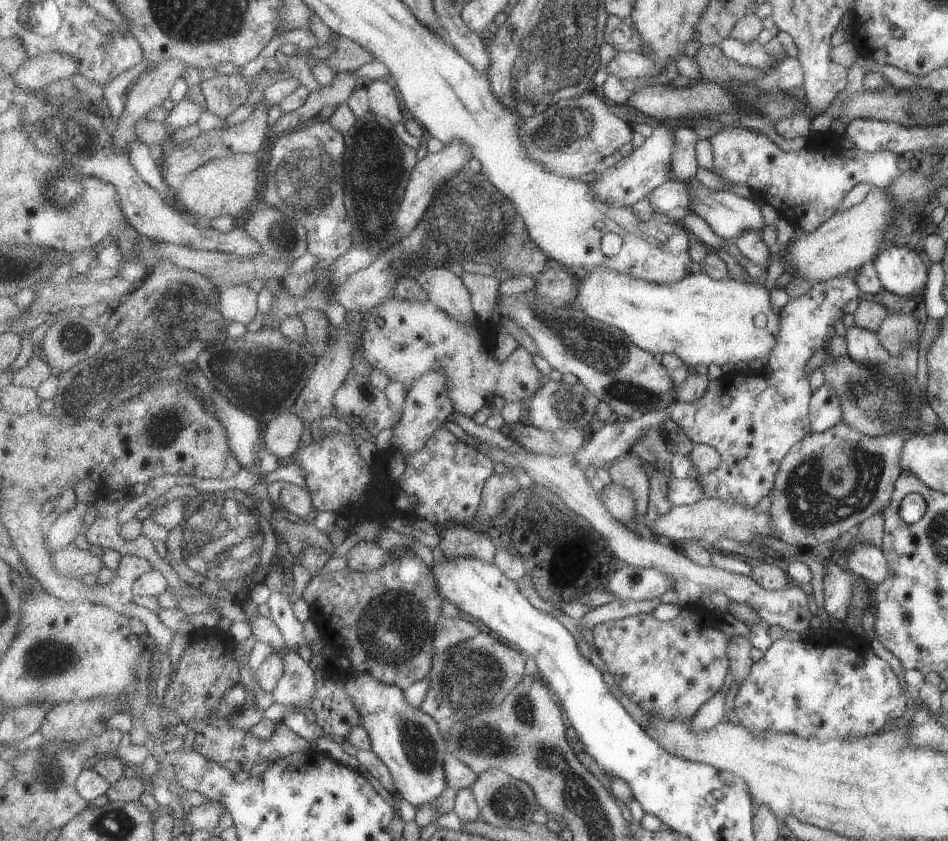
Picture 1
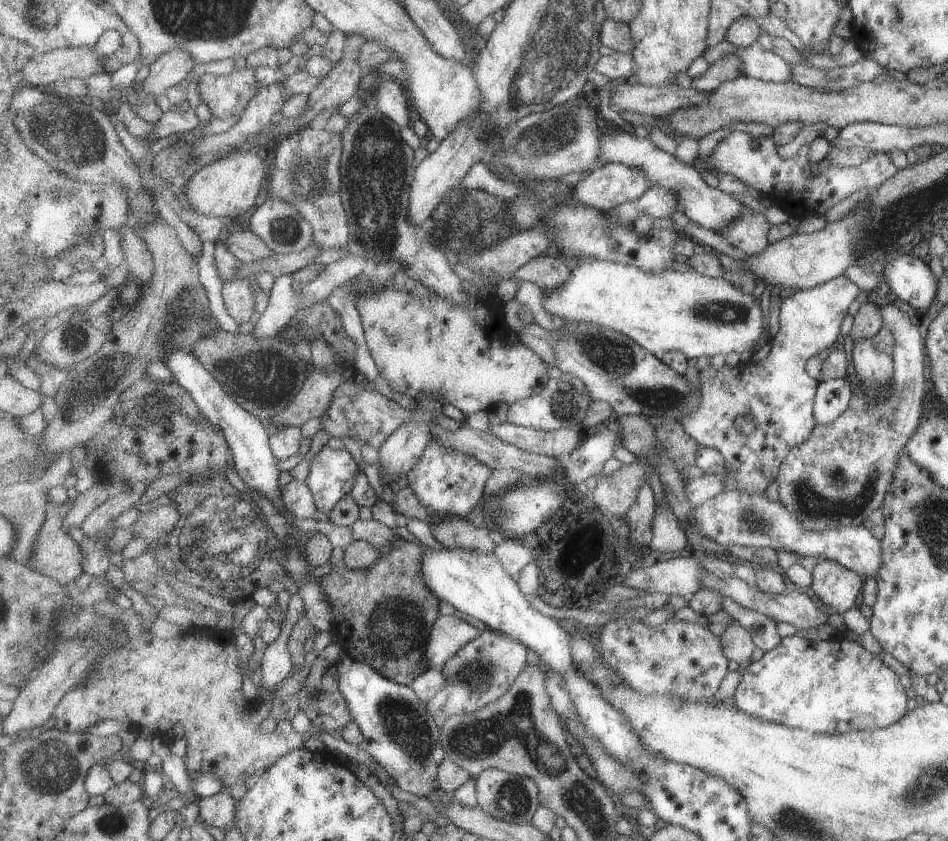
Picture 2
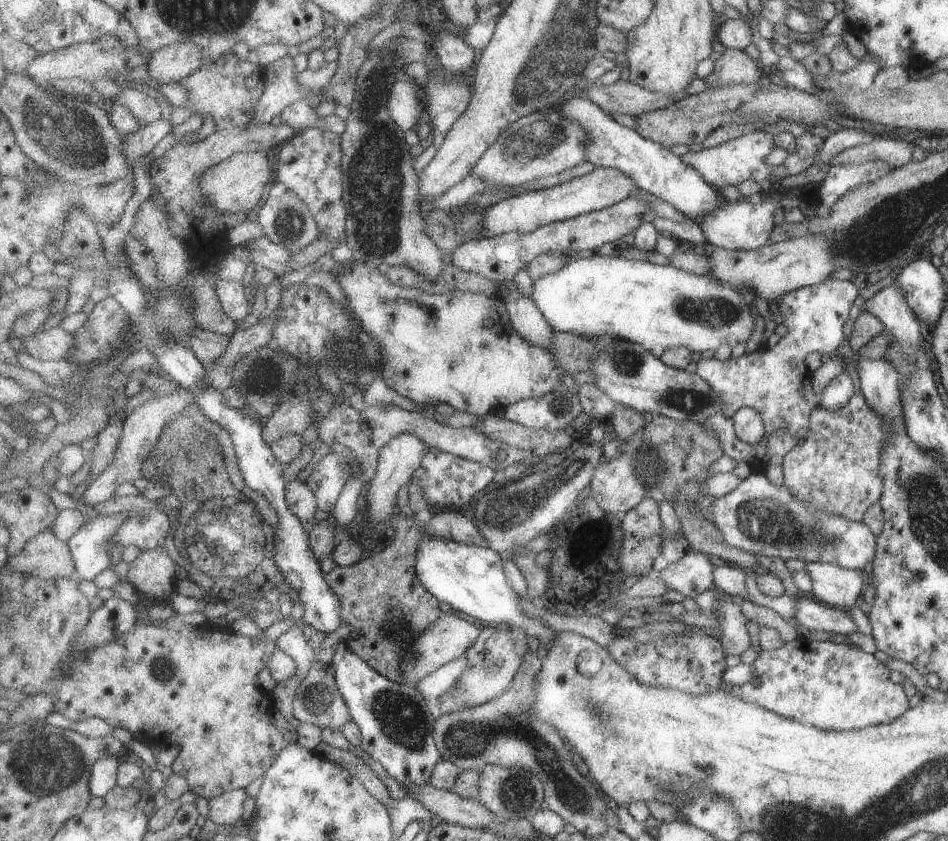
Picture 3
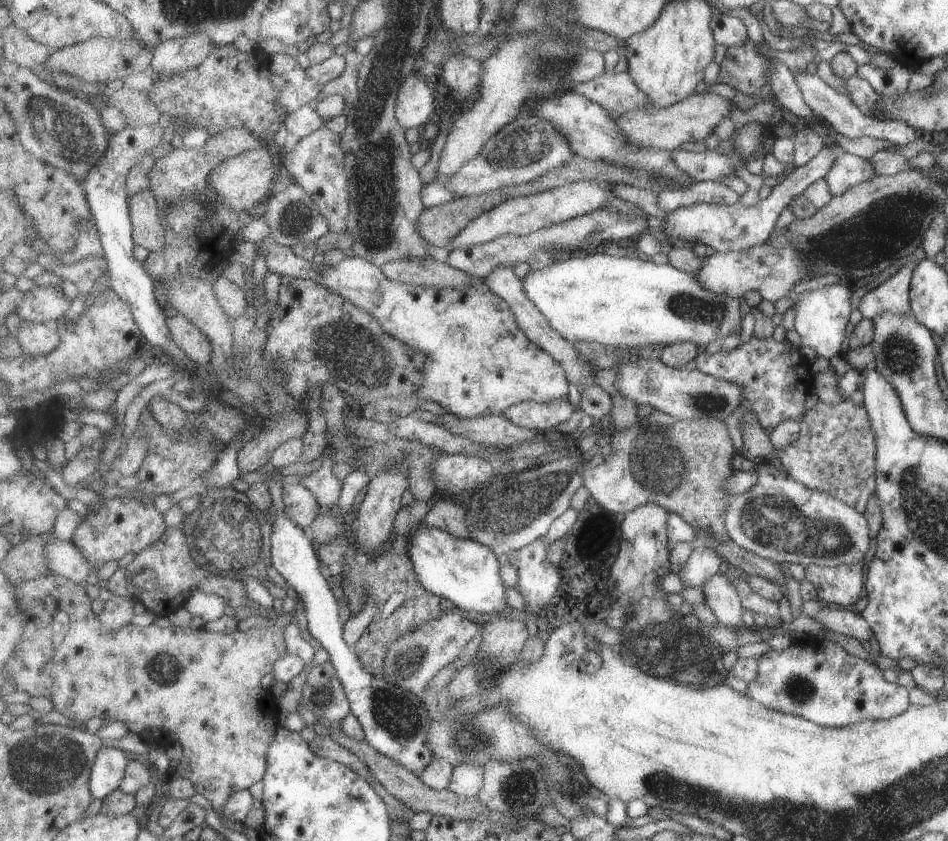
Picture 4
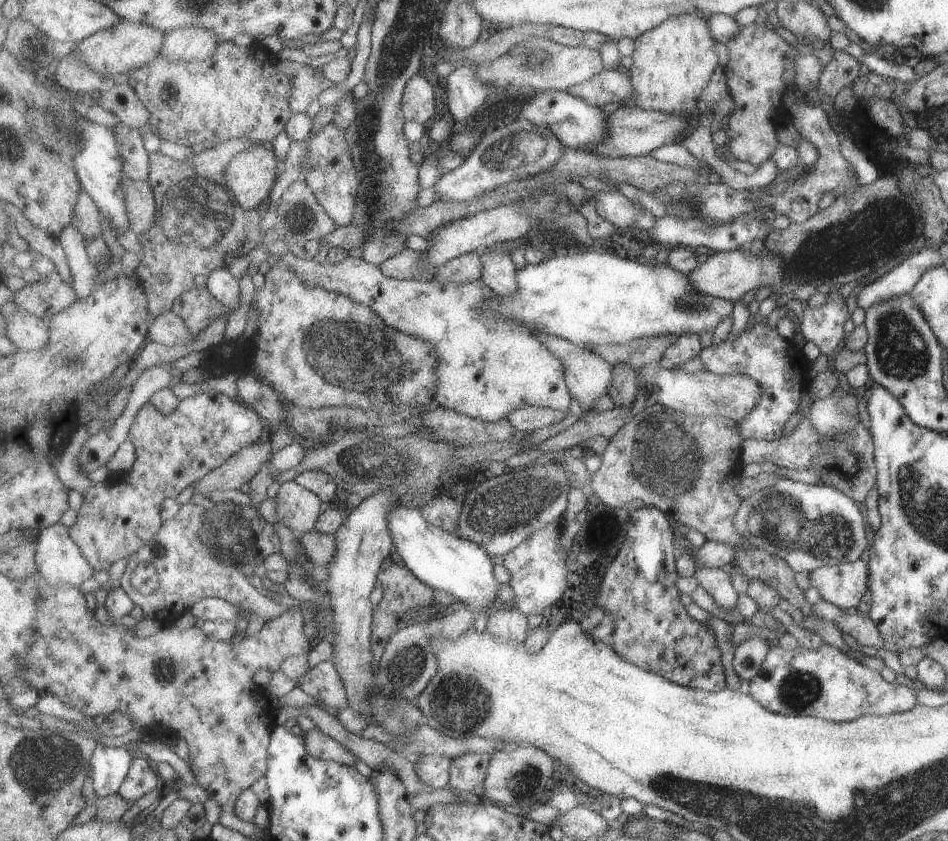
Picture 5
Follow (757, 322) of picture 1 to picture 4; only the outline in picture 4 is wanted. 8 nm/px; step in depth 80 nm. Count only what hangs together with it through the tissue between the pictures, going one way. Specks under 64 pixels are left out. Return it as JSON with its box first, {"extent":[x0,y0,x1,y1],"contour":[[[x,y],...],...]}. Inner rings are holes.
{"extent":[524,247,743,349],"contour":[[[603,247],[596,252],[577,252],[547,269],[533,270],[524,282],[528,296],[549,318],[552,326],[573,343],[590,341],[611,344],[617,349],[648,345],[666,347],[680,341],[708,345],[740,331],[743,320],[740,318],[739,298],[711,291],[703,285],[698,274],[680,270],[670,262],[659,265],[645,258],[611,256]]]}

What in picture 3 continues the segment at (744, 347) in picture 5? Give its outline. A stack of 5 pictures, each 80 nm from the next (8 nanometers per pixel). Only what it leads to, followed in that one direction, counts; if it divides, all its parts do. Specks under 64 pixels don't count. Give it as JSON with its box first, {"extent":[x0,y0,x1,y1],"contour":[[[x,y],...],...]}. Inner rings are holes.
{"extent":[699,279,859,471],"contour":[[[826,279],[821,283],[810,285],[801,289],[793,290],[791,293],[782,296],[781,312],[783,315],[783,324],[788,329],[788,334],[782,337],[779,342],[769,348],[762,345],[755,348],[753,351],[748,351],[739,357],[729,357],[724,361],[720,361],[715,357],[706,359],[704,356],[699,363],[699,372],[721,396],[723,408],[716,416],[710,417],[704,424],[709,429],[716,429],[723,446],[723,451],[726,455],[736,459],[737,462],[742,460],[747,461],[752,470],[764,471],[769,464],[769,458],[766,455],[766,445],[768,437],[774,430],[778,428],[786,428],[792,434],[795,434],[798,439],[802,439],[809,427],[811,410],[818,404],[818,396],[812,390],[812,374],[806,366],[806,356],[810,352],[819,352],[822,354],[829,354],[831,356],[845,353],[846,338],[844,337],[844,323],[849,319],[848,312],[858,294],[859,288],[852,280],[839,281],[838,279]],[[744,407],[753,408],[761,414],[763,420],[763,437],[756,445],[745,443],[741,440],[734,431],[734,414],[738,413]]]}

